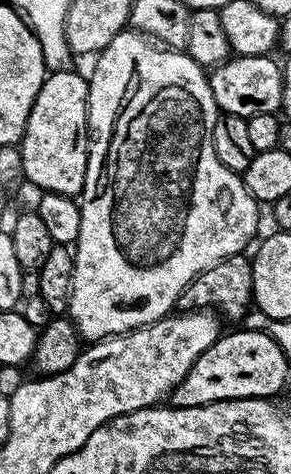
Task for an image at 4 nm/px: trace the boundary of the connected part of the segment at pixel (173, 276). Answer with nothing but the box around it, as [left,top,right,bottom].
[68,28,256,340]

